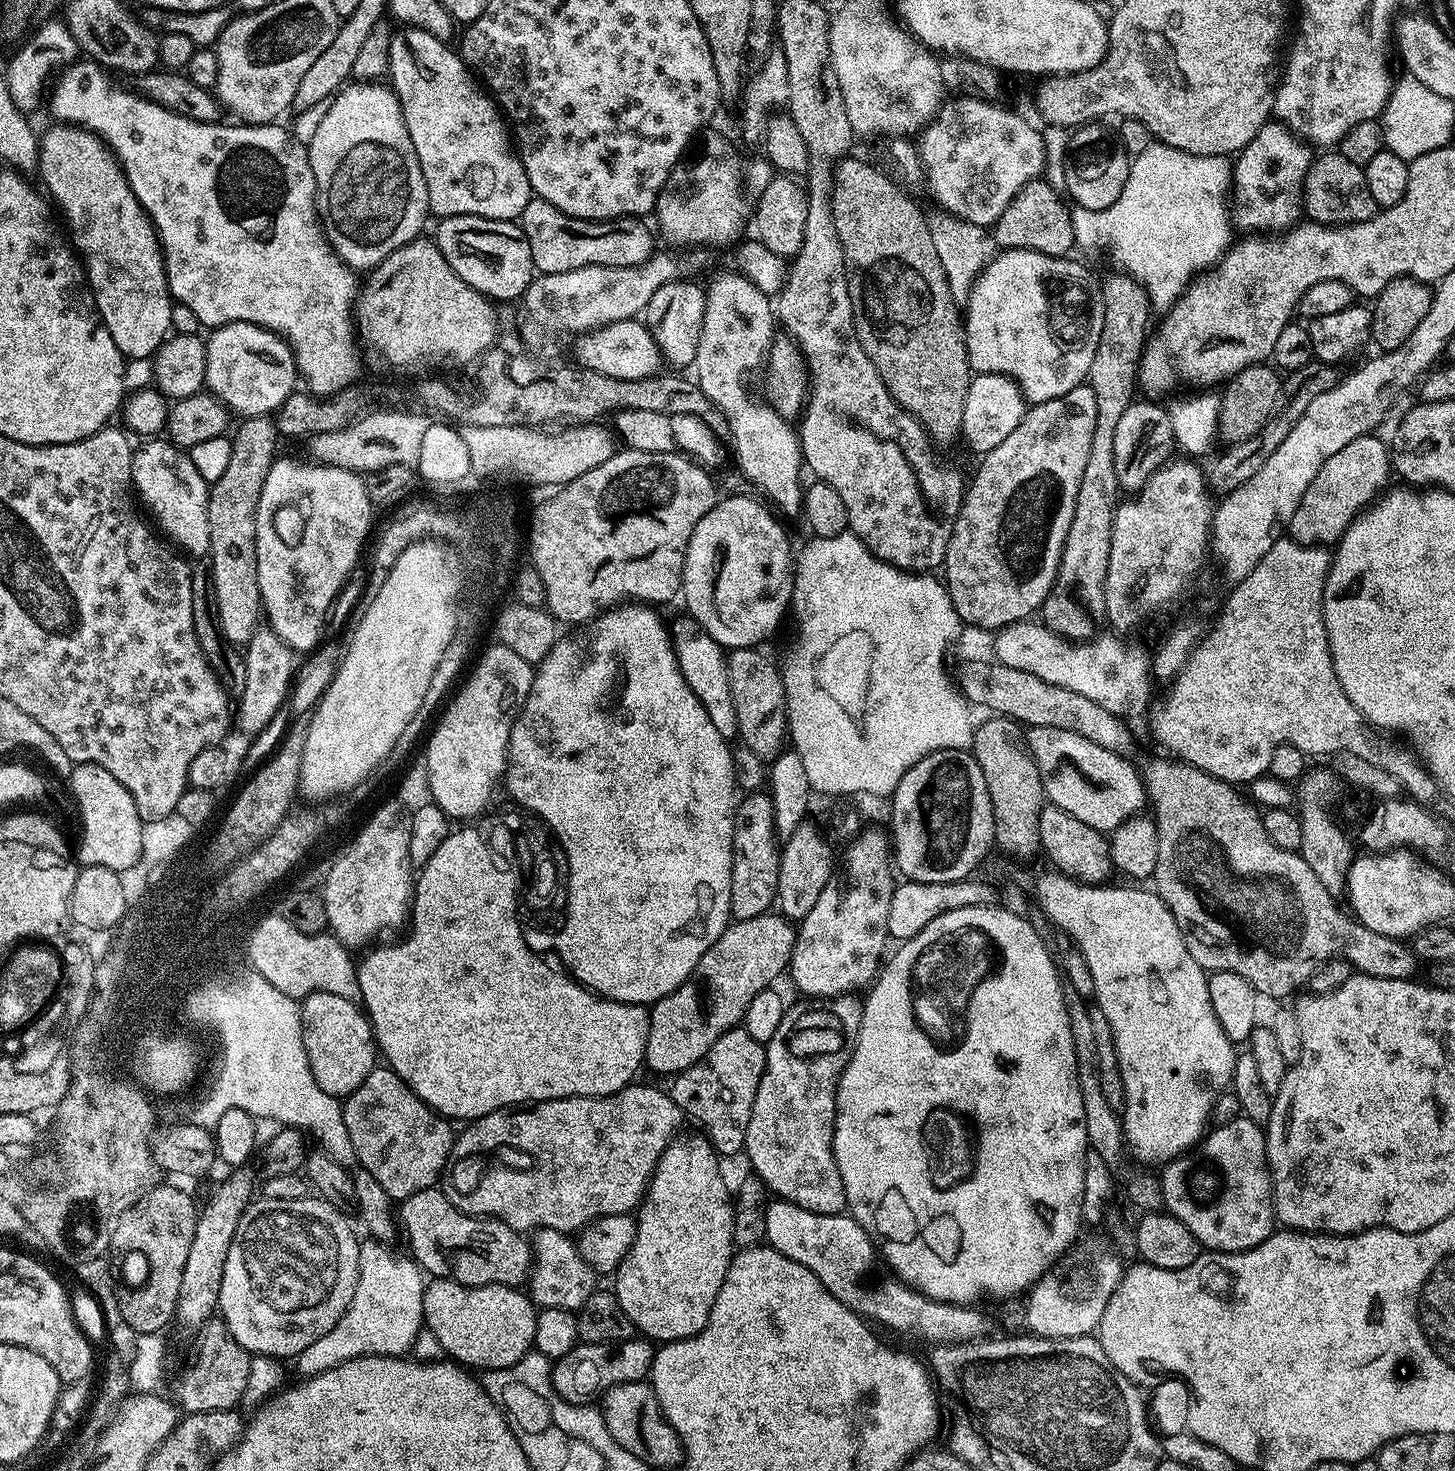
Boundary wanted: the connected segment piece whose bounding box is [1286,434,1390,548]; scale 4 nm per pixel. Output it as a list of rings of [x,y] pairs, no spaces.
[[[1376,436],[1356,437],[1338,454],[1322,462],[1321,469],[1306,487],[1298,508],[1287,524],[1286,532],[1291,540],[1307,548],[1335,545],[1353,520],[1377,499],[1385,489],[1388,472],[1390,476],[1390,448]]]

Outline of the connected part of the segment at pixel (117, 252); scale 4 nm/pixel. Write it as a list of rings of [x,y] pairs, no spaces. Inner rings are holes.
[[[56,122],[53,125],[53,128],[45,130],[44,136],[42,132],[38,140],[38,173],[48,187],[47,195],[54,204],[56,199],[55,207],[60,207],[68,219],[67,231],[71,243],[84,265],[88,287],[96,300],[96,309],[106,330],[110,330],[110,338],[114,338],[114,346],[118,346],[120,353],[129,361],[151,358],[172,332],[174,303],[168,291],[164,250],[156,234],[156,225],[128,184],[128,176],[116,153],[96,132],[69,122]]]

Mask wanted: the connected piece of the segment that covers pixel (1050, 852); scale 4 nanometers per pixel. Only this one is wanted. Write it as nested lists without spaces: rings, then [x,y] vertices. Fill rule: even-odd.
[[[1048,804],[1038,818],[1038,834],[1043,855],[1052,859],[1051,867],[1062,876],[1077,880],[1080,884],[1100,886],[1108,875],[1114,872],[1110,840],[1105,833],[1086,826],[1086,822],[1078,822],[1066,810]]]

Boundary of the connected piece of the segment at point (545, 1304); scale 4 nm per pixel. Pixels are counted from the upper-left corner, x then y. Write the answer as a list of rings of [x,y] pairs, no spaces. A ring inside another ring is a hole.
[[[553,1228],[535,1229],[530,1236],[530,1249],[532,1265],[526,1288],[537,1309],[561,1308],[567,1312],[579,1310],[593,1292],[597,1291],[597,1273],[593,1272],[590,1265],[580,1256],[571,1235]]]

